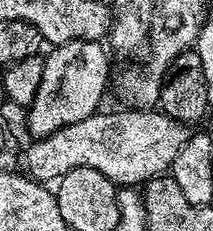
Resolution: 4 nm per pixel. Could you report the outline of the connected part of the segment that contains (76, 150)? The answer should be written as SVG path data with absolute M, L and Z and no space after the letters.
M119 110L120 112L97 111L90 118L82 118L82 122L74 122L74 126L62 126L62 130L54 130L54 134L42 136L31 141L29 148L22 152L22 168L29 177L39 182L55 181L75 168L98 170L98 174L106 174L117 186L143 186L155 176L165 175L171 169L174 158L178 158L178 150L186 146L190 135L189 129L179 120L171 120L165 112L138 112L139 110Z

